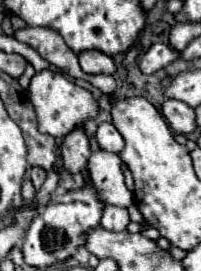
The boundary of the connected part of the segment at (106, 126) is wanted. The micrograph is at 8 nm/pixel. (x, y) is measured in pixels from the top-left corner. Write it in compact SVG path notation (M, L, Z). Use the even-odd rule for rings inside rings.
M109 122L99 124L99 130L97 130L97 136L95 138L97 138L101 150L109 150L109 152L115 152L115 154L123 150L123 136Z

